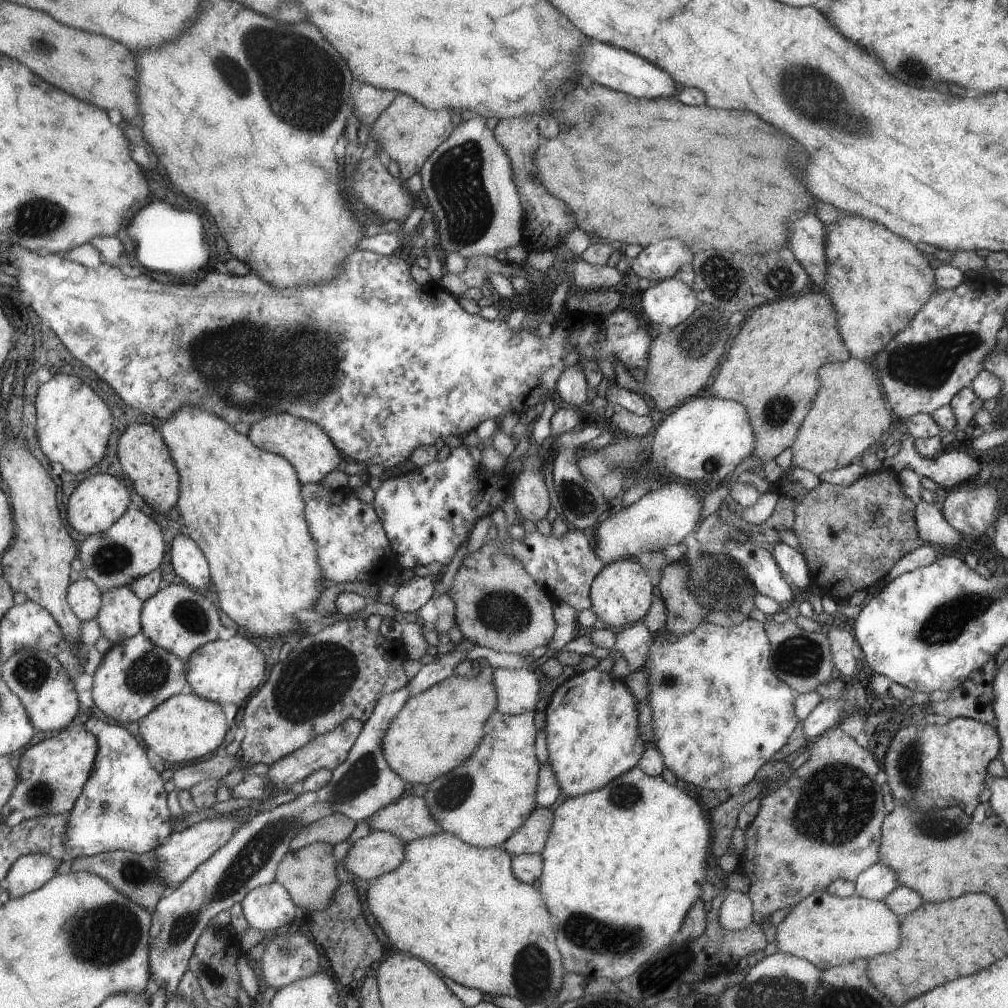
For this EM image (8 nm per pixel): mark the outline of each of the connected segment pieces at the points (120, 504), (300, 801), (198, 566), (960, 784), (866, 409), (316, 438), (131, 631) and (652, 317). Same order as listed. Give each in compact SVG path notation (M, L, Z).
M111 474L90 476L70 496L69 504L67 504L67 520L75 531L86 537L108 532L109 528L112 528L117 520L128 512L129 502L131 502L131 492L125 482L117 480Z
M409 684L401 686L399 690L385 692L377 700L372 715L364 722L361 734L348 752L348 758L331 770L329 784L317 792L302 792L293 800L270 810L254 812L221 848L213 852L209 860L203 862L183 884L157 904L150 929L151 970L153 987L163 986L167 999L178 992L178 986L188 972L189 960L192 960L207 924L219 912L230 909L237 902L241 903L253 888L275 880L276 869L301 828L333 812L344 814L358 823L399 799L409 788L407 782L386 763L381 752L381 738L389 728L389 722L404 707L410 695Z
M179 534L177 538L174 538L171 563L176 575L189 587L195 590L211 588L213 578L209 560L199 544L190 536Z
M967 717L949 719L943 725L905 726L894 732L890 738L889 748L883 758L883 770L887 774L887 784L895 802L913 804L919 808L961 807L965 812L973 812L977 806L977 796L983 790L983 778L987 764L1000 752L1000 738L989 724Z
M849 357L843 362L824 364L817 372L820 387L791 448L791 468L807 470L817 477L823 472L845 468L869 448L891 424L889 410L881 396L869 362Z
M281 413L253 422L247 437L257 449L283 456L296 469L301 484L320 483L341 462L338 450L319 425Z
M129 586L105 592L97 619L103 636L117 645L142 632L143 608L144 602Z
M675 277L652 282L651 286L641 293L639 305L648 321L659 326L667 326L669 329L688 319L699 306L696 300L696 292L693 292L691 285L683 284L681 280L675 280Z

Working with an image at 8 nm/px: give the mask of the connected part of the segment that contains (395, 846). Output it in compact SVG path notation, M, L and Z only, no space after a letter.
M371 831L357 839L345 856L344 868L363 880L376 879L404 860L405 842L389 831Z

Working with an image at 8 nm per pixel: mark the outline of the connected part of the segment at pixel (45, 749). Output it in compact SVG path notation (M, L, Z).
M84 727L61 730L53 738L44 739L29 748L17 764L20 781L5 806L3 818L9 818L9 814L15 810L23 813L23 819L72 811L92 776L93 766L97 762L97 752L99 738Z

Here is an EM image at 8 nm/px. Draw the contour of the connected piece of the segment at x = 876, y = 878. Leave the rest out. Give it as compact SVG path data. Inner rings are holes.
M877 862L863 870L854 880L854 895L864 899L884 900L886 894L897 886L898 880L895 871L890 866Z

